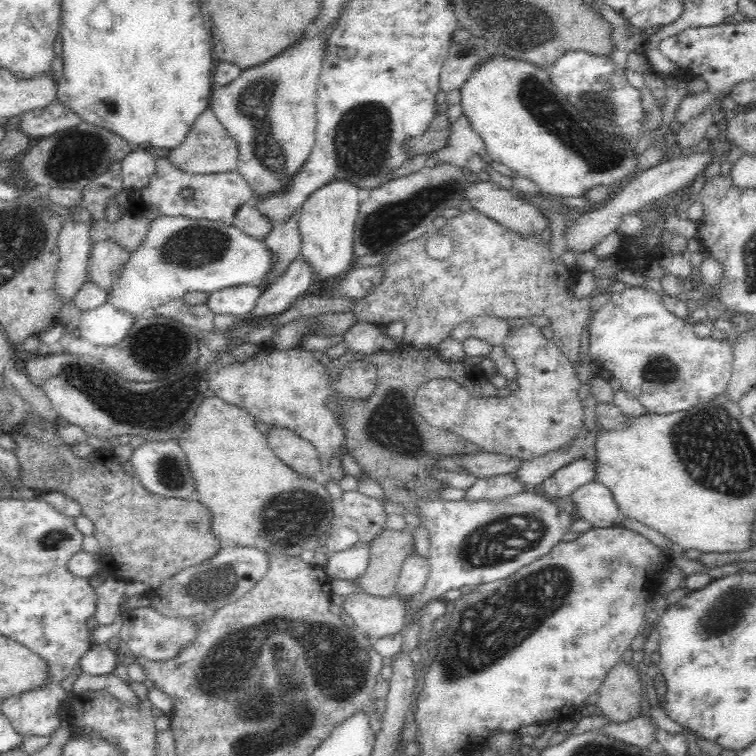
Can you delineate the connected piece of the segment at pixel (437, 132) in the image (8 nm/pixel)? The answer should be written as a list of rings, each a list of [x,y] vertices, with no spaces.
[[[446,112],[437,114],[429,127],[418,136],[413,136],[404,142],[403,148],[409,150],[411,156],[429,154],[439,151],[446,143],[450,134],[451,124],[448,123]]]

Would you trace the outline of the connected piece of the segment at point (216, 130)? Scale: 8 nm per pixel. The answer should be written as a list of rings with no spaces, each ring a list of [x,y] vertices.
[[[210,107],[196,119],[184,142],[169,150],[168,159],[174,167],[188,174],[219,174],[237,170],[239,150],[237,142],[220,124]]]

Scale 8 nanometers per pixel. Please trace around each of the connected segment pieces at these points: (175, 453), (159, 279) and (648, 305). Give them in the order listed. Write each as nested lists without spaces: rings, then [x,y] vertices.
[[[179,441],[144,442],[133,450],[130,460],[134,467],[135,477],[144,485],[146,490],[168,498],[183,498],[183,500],[188,501],[198,500],[195,493],[194,477]]]
[[[158,216],[149,221],[144,240],[113,276],[106,302],[137,319],[186,293],[213,293],[240,284],[259,286],[272,263],[272,253],[263,239],[252,238],[233,224]]]
[[[628,287],[611,297],[591,314],[588,332],[591,362],[619,380],[621,390],[634,396],[647,413],[673,414],[698,404],[711,402],[728,387],[733,363],[733,337],[713,335],[700,338],[693,331],[693,322],[684,320],[666,309],[660,295],[642,287]]]

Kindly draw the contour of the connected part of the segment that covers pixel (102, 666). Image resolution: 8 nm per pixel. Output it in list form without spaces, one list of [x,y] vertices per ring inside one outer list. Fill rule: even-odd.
[[[91,644],[91,648],[80,658],[81,672],[90,676],[112,673],[118,663],[126,663],[130,658],[123,650],[113,652],[107,644]]]

